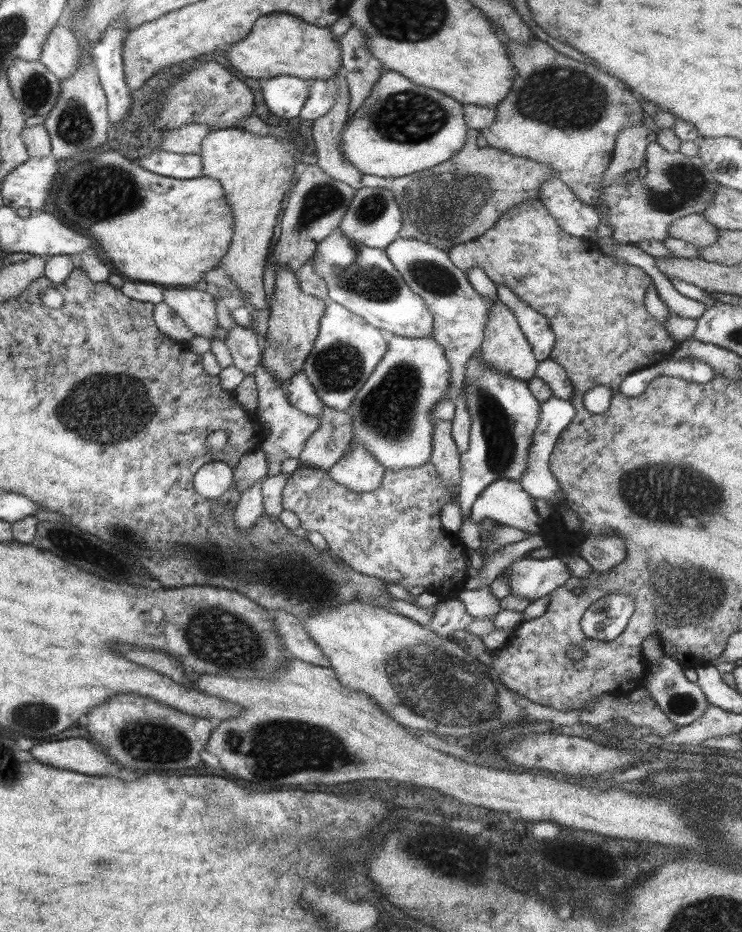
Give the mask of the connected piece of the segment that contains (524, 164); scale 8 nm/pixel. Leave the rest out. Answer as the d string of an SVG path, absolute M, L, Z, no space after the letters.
M468 129L461 150L445 162L433 168L393 178L390 190L403 218L398 238L421 240L447 251L456 244L473 240L483 234L507 209L539 196L542 182L552 176L551 166L525 157L513 156L489 146L479 148L475 145L478 133L478 130Z

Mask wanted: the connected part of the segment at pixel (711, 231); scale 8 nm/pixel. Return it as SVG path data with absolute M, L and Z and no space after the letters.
M688 214L671 223L668 237L683 240L699 249L717 240L718 229L707 222L702 214Z

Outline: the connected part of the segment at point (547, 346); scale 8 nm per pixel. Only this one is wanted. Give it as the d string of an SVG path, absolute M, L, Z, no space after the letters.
M497 284L496 292L497 299L516 316L519 329L531 346L535 360L539 362L547 359L554 346L554 335L548 320L545 320L542 314L531 310L525 302L521 302L511 288Z

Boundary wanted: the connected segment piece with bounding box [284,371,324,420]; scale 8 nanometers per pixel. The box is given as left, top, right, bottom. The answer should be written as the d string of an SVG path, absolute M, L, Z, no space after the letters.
M302 371L290 378L289 383L285 386L284 393L289 405L295 407L297 411L318 418L318 420L322 416L321 409L324 405Z

